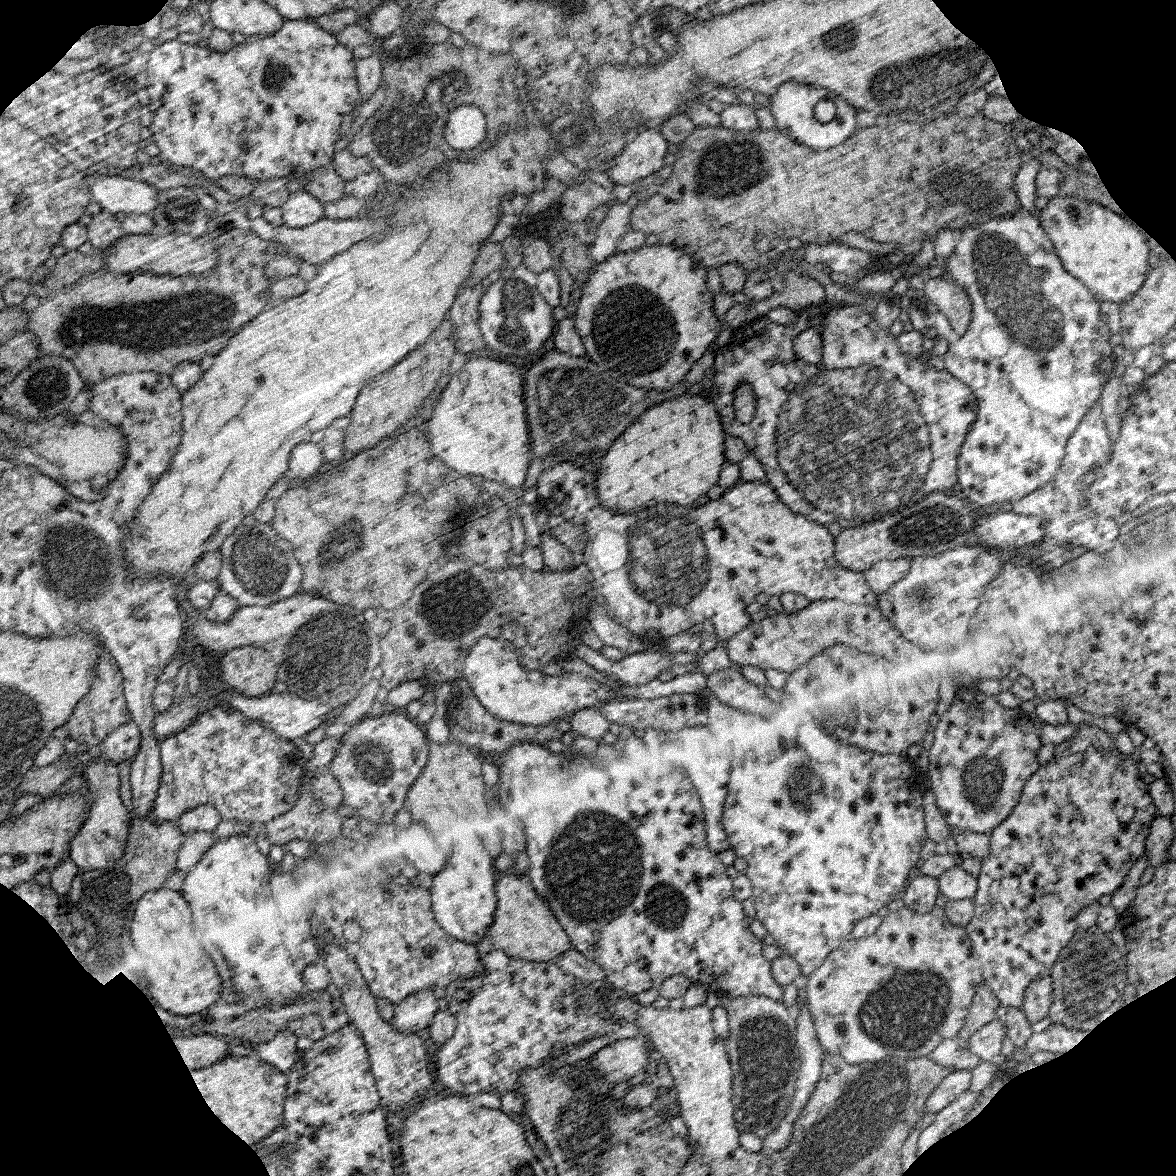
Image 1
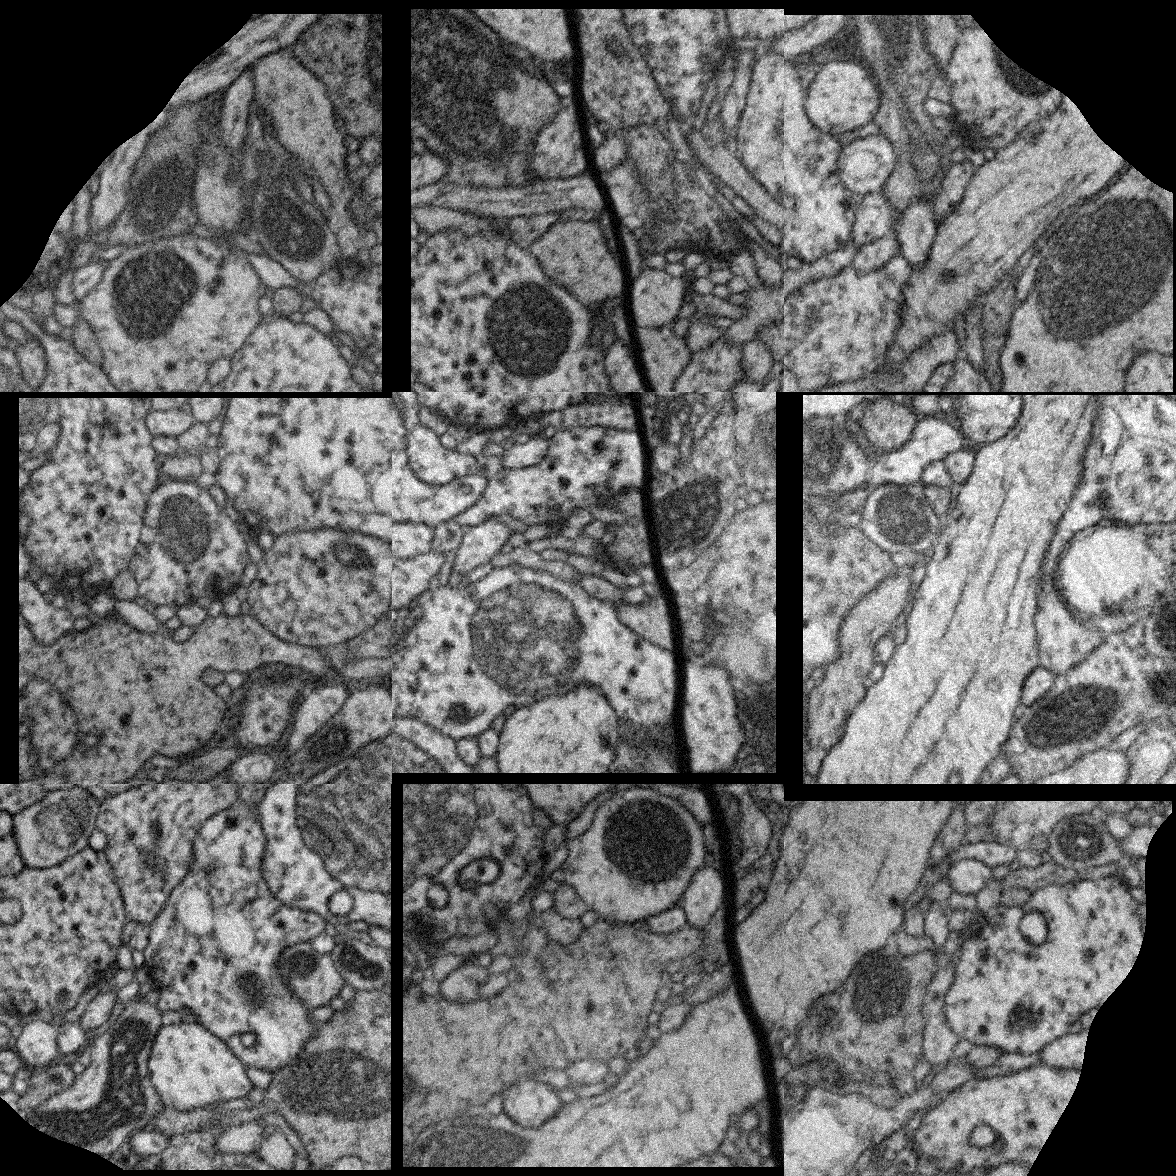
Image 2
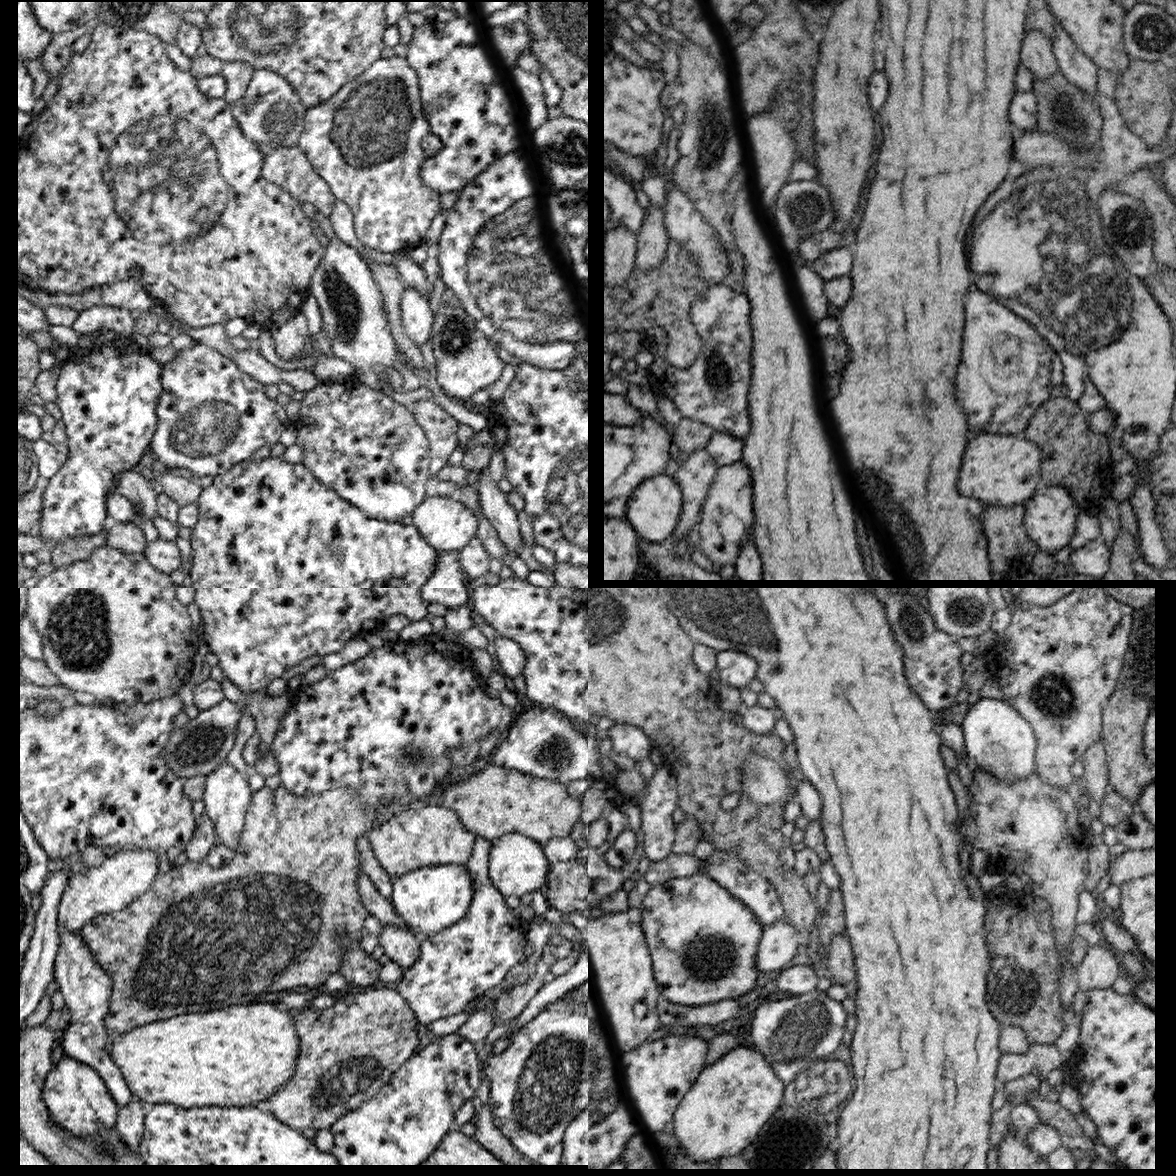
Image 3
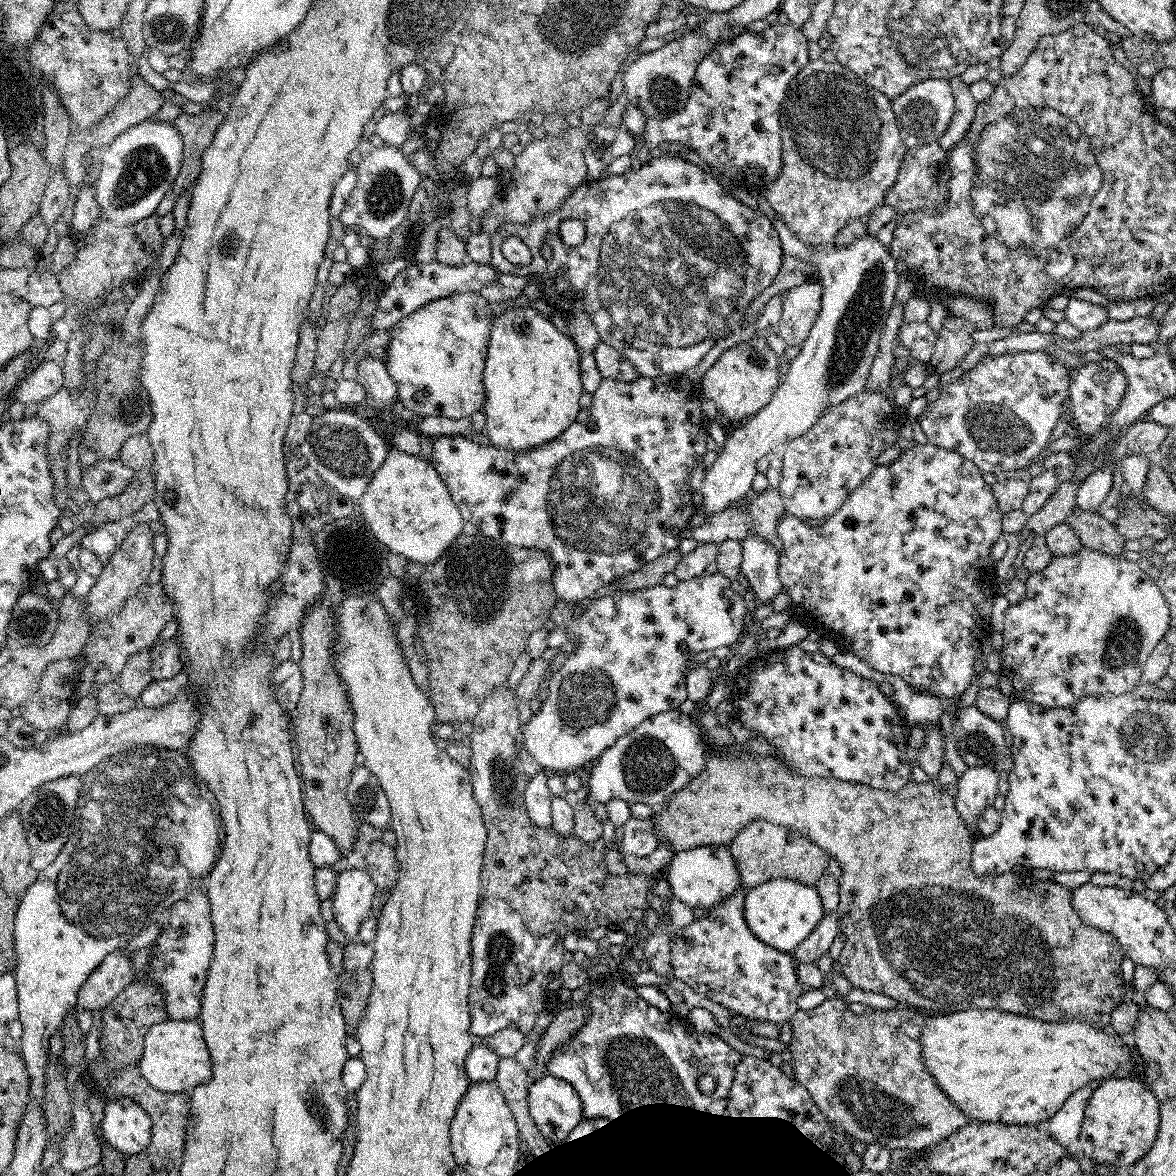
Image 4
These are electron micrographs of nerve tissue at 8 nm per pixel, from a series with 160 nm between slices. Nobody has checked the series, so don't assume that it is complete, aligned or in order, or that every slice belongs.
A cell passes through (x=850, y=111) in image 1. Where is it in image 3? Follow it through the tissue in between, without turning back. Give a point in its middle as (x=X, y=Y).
(x=736, y=670)

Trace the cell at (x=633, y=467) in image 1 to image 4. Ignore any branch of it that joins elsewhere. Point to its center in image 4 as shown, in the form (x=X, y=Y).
(x=532, y=378)

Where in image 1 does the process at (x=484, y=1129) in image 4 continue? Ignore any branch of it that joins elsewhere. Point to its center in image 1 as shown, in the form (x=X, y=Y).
(x=41, y=562)

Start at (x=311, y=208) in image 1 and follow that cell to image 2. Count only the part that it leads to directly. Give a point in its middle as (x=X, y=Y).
(x=968, y=876)

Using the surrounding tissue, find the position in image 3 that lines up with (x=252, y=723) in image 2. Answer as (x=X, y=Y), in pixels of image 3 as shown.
(x=368, y=295)

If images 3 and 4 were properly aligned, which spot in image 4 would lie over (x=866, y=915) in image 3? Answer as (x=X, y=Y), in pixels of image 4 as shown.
(x=277, y=331)

